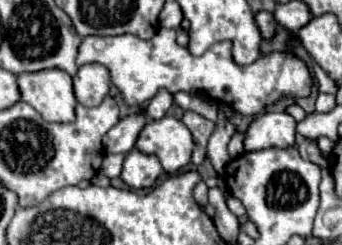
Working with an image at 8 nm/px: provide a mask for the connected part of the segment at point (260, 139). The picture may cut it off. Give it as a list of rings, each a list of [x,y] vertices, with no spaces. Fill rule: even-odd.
[[[264,112],[256,116],[244,132],[244,150],[256,152],[262,148],[286,148],[296,142],[296,120],[286,112]]]

